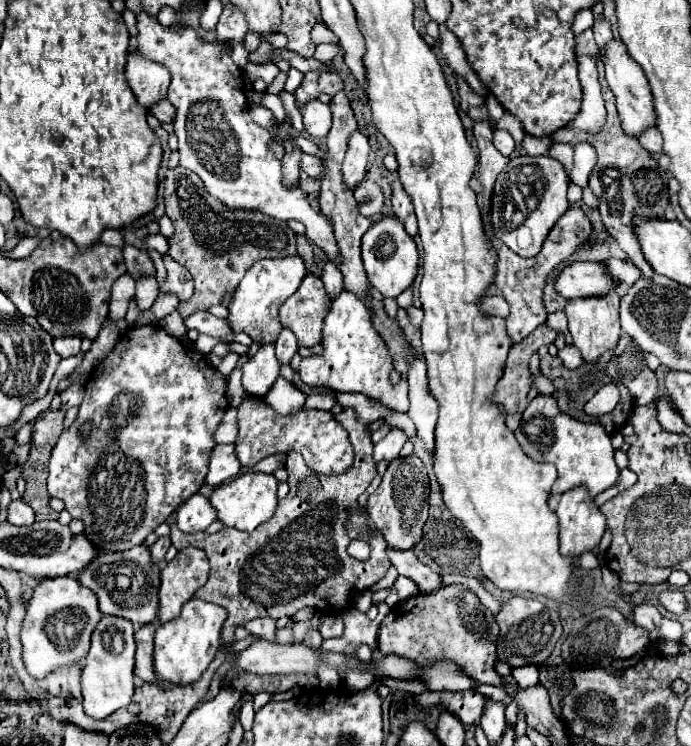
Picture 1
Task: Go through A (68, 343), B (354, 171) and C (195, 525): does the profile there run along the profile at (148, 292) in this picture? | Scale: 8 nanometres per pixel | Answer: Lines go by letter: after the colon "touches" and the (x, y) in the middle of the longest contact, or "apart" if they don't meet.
A: apart
B: apart
C: apart

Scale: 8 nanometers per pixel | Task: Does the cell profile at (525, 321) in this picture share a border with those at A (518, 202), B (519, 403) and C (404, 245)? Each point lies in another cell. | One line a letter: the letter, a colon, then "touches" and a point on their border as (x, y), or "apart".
A: touches (542, 244)
B: touches (529, 335)
C: apart

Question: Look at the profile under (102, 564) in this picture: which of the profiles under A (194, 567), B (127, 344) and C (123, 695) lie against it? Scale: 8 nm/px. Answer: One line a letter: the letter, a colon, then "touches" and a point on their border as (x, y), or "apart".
A: touches (156, 595)
B: touches (120, 551)
C: touches (122, 617)

